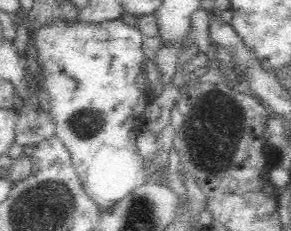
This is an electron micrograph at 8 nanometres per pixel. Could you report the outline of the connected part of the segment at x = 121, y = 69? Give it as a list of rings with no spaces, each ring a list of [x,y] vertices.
[[[79,18],[55,19],[53,23],[43,25],[43,27],[32,31],[30,37],[30,43],[34,45],[38,65],[43,70],[43,90],[49,93],[49,112],[55,118],[55,135],[65,144],[67,150],[69,150],[71,161],[80,176],[83,188],[91,196],[91,199],[97,202],[99,211],[111,205],[114,201],[121,199],[121,197],[129,195],[137,187],[145,183],[150,183],[148,179],[145,179],[145,172],[143,172],[143,169],[145,169],[145,166],[143,166],[143,163],[145,163],[144,158],[138,153],[136,146],[136,137],[143,127],[144,111],[150,100],[149,94],[135,84],[137,83],[137,75],[142,73],[142,63],[145,54],[141,47],[143,38],[141,31],[136,27],[129,26],[121,18],[101,21],[101,23],[84,23]]]

